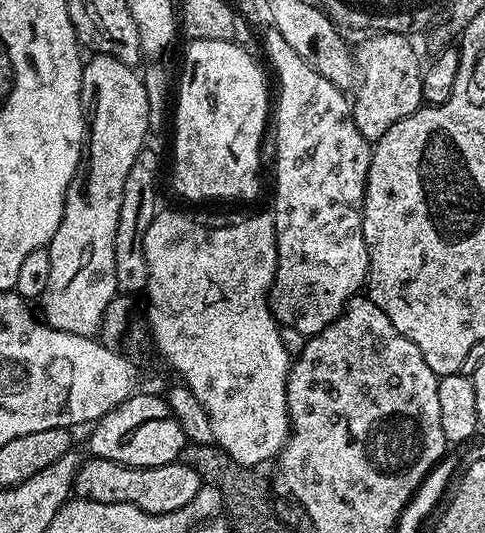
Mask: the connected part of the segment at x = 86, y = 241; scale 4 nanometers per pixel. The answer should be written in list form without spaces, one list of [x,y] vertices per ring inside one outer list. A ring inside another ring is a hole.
[[[94,53],[92,57],[81,67],[81,105],[91,111],[91,121],[87,126],[87,169],[84,171],[85,183],[81,186],[85,202],[69,200],[65,203],[63,220],[59,220],[59,228],[47,247],[51,280],[47,280],[47,288],[39,299],[40,305],[45,305],[43,318],[48,325],[84,338],[100,331],[103,312],[119,293],[115,280],[115,232],[119,224],[119,208],[123,204],[123,184],[127,184],[131,164],[135,164],[142,150],[146,149],[145,138],[150,137],[147,88],[142,75],[134,67],[106,54]]]

